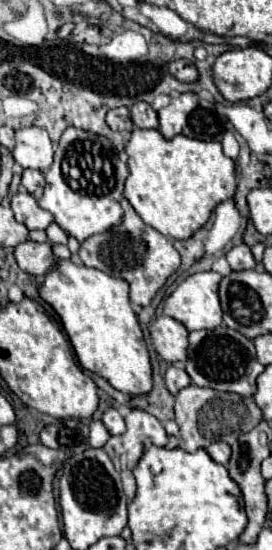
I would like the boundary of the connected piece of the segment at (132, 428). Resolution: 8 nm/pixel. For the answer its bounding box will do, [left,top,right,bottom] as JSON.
[105,409,167,499]

